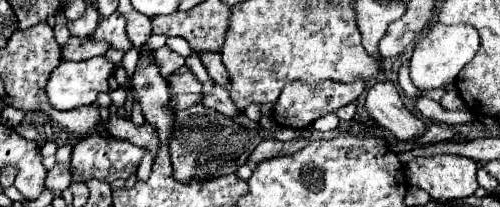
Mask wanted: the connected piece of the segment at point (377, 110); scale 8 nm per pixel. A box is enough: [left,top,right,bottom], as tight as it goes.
[363,82,425,140]

